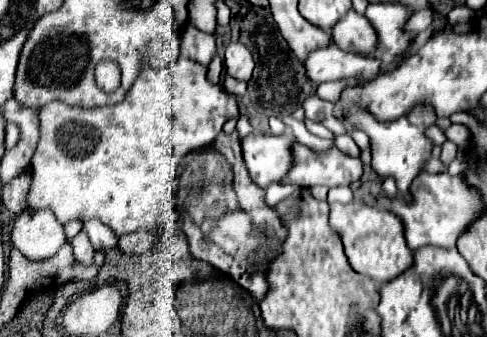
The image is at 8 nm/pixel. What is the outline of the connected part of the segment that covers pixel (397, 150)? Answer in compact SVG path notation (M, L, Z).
M417 104L403 120L391 120L391 122L379 122L371 112L367 112L359 106L350 107L345 116L349 124L353 124L355 130L361 130L369 136L371 156L373 156L373 160L371 160L373 170L383 178L389 178L389 176L395 178L397 190L401 192L403 200L413 202L411 184L425 170L423 166L431 158L431 150L433 150L433 142L425 134L425 130L431 124L435 124L435 120L437 120L437 114L433 114L433 106Z

